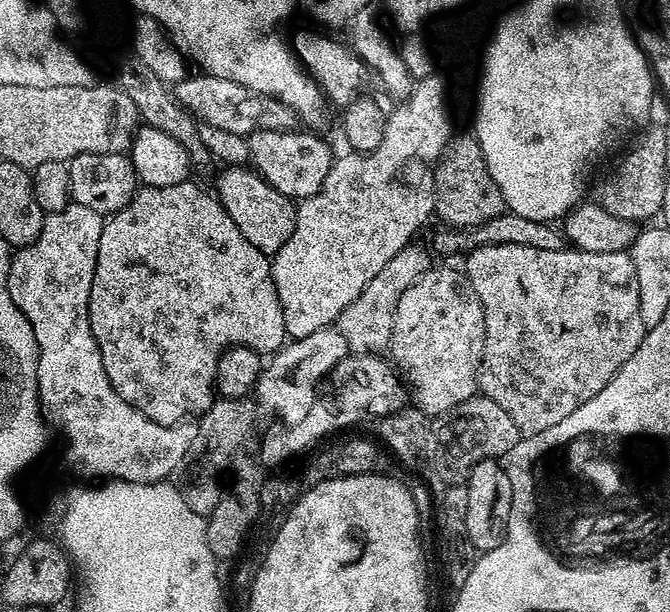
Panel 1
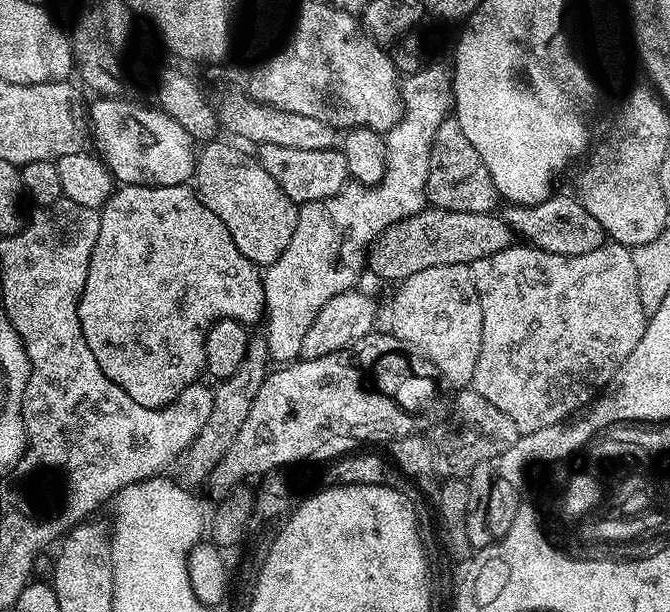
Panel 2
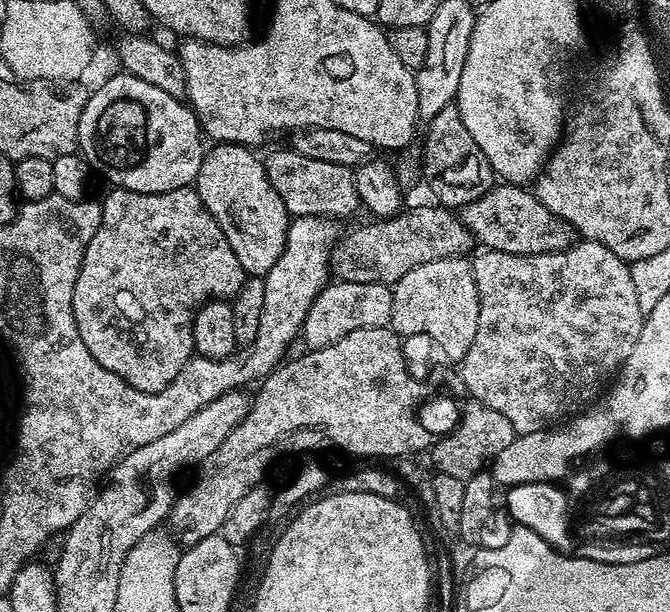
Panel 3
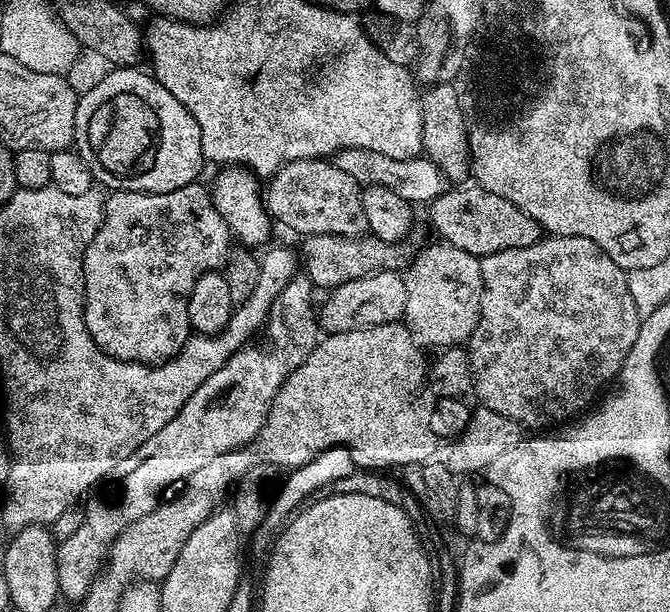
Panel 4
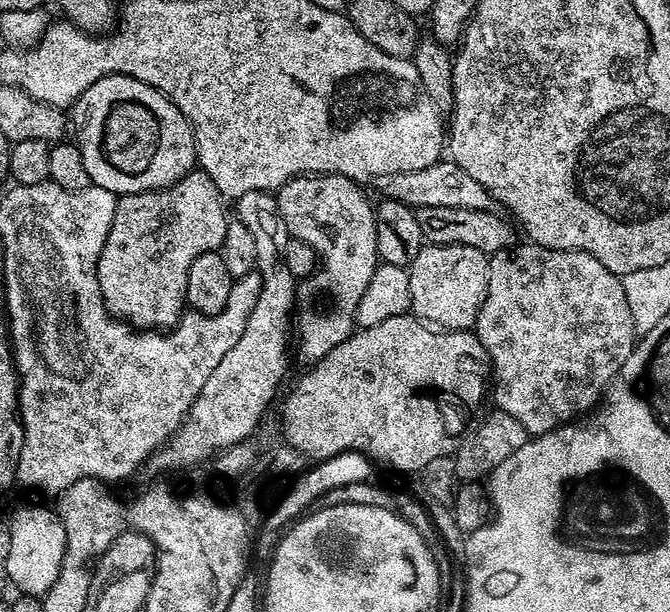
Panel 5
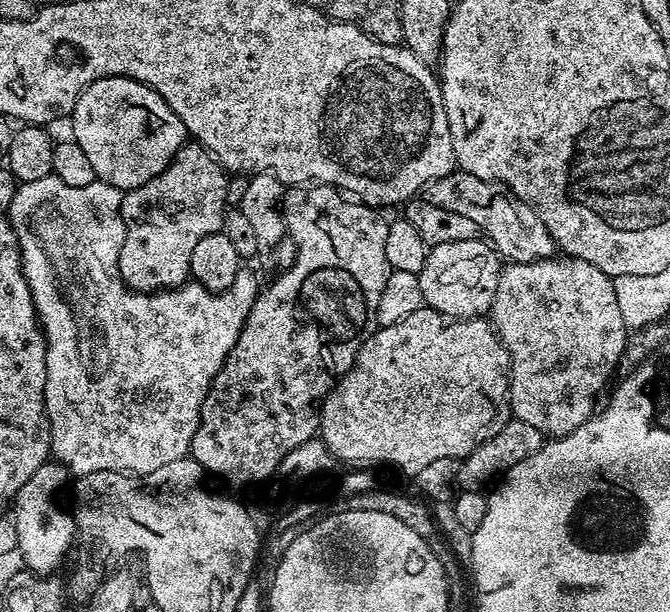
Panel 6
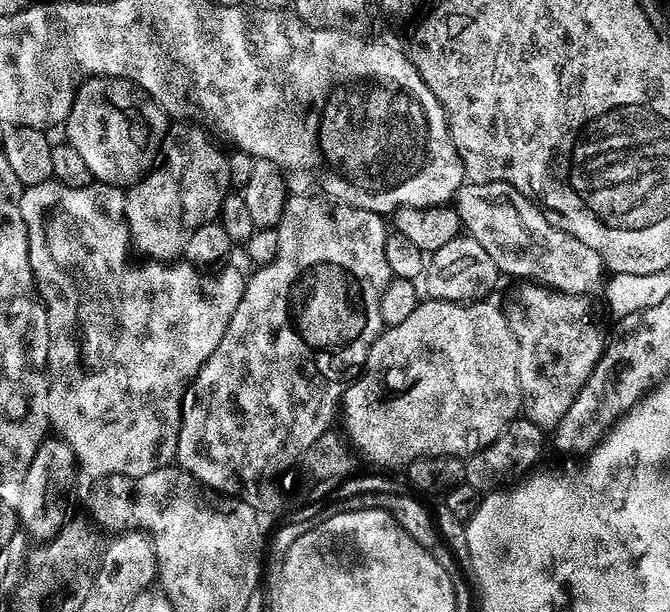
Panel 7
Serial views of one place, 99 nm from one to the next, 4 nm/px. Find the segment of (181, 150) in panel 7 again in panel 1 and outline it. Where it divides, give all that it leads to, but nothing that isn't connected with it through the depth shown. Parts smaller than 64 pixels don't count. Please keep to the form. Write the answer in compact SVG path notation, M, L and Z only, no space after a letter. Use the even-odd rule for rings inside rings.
M187 179L174 186L141 187L132 195L130 203L105 219L102 238L98 238L98 258L94 266L94 282L90 286L88 299L90 330L94 334L94 342L98 342L98 350L102 354L102 366L106 366L106 378L110 378L110 386L114 386L114 390L118 390L118 394L126 402L130 402L130 406L134 406L142 414L146 414L146 418L162 426L176 426L189 418L199 418L204 415L212 401L217 399L216 371L220 355L227 348L249 348L261 354L275 354L286 343L284 315L278 290L272 281L271 259L243 237L238 226L234 224L234 220L230 218L215 195L207 196L198 185L192 183L191 179Z

